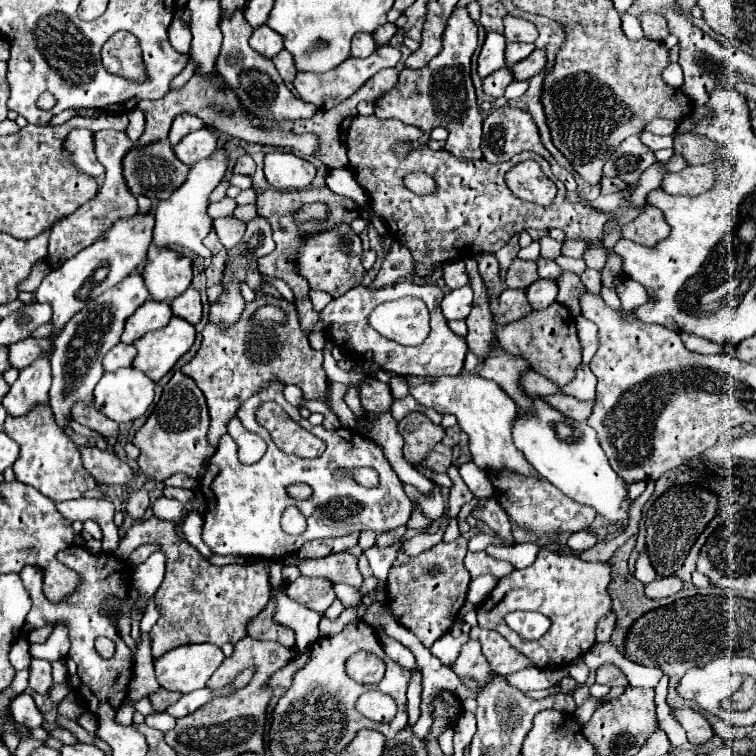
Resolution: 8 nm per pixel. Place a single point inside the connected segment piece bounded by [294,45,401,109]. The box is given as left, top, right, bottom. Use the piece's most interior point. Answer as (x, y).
(325, 90)

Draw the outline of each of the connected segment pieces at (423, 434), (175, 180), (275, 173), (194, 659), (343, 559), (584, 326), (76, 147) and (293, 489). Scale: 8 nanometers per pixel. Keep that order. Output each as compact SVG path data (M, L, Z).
M418 411L411 412L398 422L398 432L404 437L404 459L412 465L420 463L446 435L440 425L434 425Z
M154 141L148 145L134 143L134 147L122 159L122 175L128 185L128 191L134 193L134 197L146 195L150 199L167 200L186 181L188 173L190 167L176 157L168 141Z
M268 153L264 157L264 175L274 187L294 187L304 189L312 183L316 169L310 161L294 153Z
M180 645L158 659L152 659L158 683L168 691L190 693L206 687L210 675L224 661L224 653L216 645Z
M348 551L332 553L322 559L306 559L306 561L298 561L298 557L292 555L286 557L286 563L298 565L302 575L308 577L324 577L330 579L332 583L348 583L352 587L360 587L362 583L362 575L358 571L358 559Z
M578 315L575 321L578 337L582 343L582 363L590 363L590 359L598 351L598 327L582 315Z
M74 129L68 135L68 141L64 143L64 149L70 151L72 155L72 163L92 175L92 177L100 177L104 173L104 165L100 165L100 161L96 159L94 153L94 137L92 131L87 129Z
M296 483L296 485L288 487L288 493L292 493L292 497L296 497L296 499L308 499L312 495L312 489L306 483Z

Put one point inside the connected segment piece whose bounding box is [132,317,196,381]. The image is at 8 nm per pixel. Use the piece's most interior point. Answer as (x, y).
(158, 351)

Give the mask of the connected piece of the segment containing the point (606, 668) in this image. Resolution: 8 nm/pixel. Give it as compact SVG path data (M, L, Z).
M606 663L606 665L598 667L598 671L596 671L596 683L608 685L608 687L626 687L628 679L626 679L626 675L616 665Z

